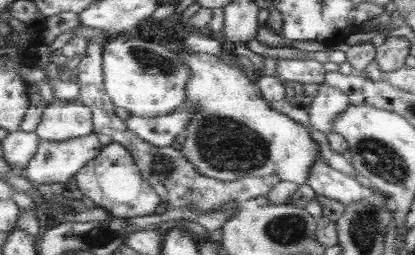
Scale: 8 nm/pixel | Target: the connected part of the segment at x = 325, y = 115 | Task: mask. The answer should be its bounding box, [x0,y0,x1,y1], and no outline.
[308,83,351,133]

